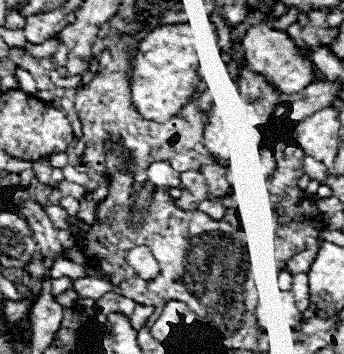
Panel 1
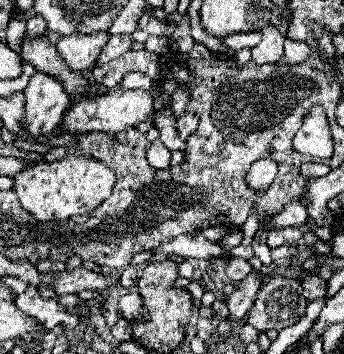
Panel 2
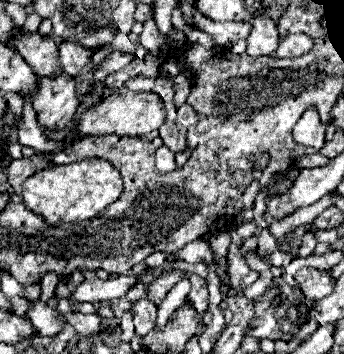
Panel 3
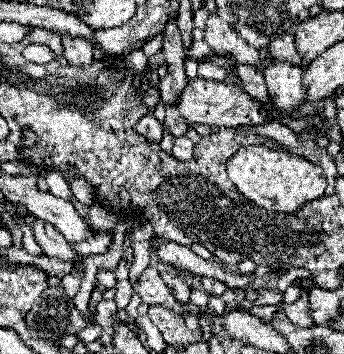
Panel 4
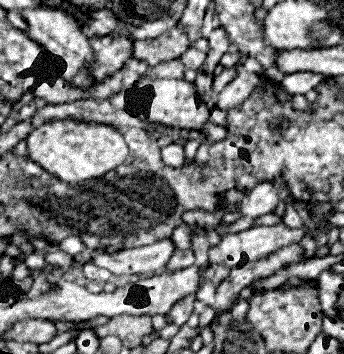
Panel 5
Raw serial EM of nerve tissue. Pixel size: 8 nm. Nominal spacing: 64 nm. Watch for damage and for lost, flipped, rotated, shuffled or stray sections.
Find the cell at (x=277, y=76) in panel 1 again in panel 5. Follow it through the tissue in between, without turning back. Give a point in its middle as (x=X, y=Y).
(x=111, y=54)

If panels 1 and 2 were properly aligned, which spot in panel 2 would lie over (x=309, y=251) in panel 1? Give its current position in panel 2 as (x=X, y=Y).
(x=206, y=44)

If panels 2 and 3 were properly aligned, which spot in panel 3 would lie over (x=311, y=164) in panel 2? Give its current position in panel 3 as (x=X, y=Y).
(x=305, y=156)

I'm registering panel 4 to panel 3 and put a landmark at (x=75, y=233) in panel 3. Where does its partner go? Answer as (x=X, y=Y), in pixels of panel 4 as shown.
(x=274, y=225)

